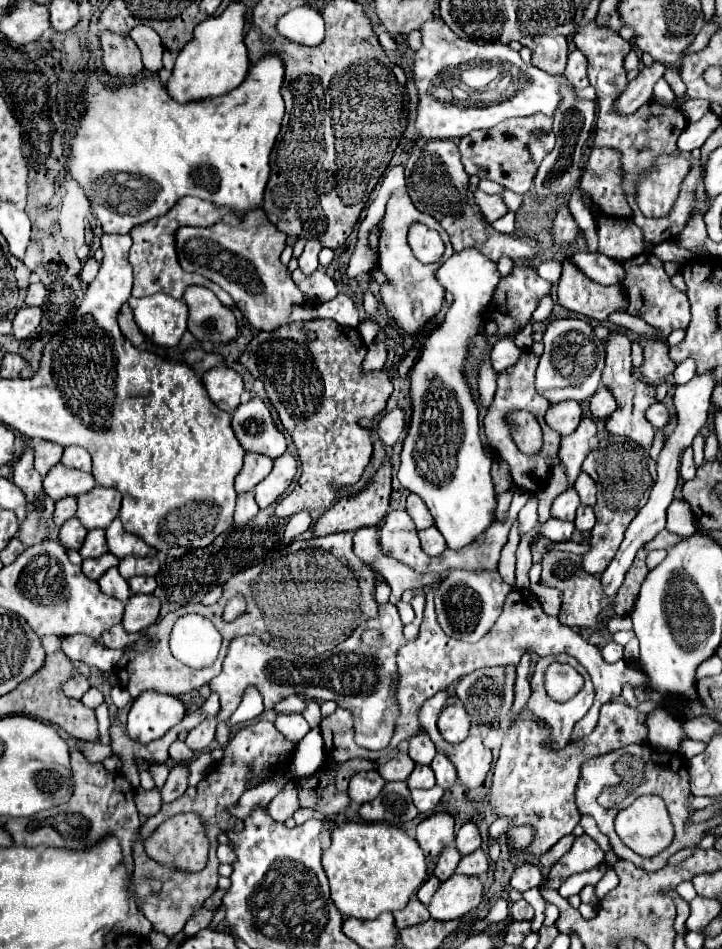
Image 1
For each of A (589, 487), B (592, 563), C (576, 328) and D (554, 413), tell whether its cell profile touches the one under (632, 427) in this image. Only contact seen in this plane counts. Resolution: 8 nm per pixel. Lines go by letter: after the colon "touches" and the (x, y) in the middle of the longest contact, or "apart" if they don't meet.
A: apart
B: touches (628, 439)
C: touches (604, 362)
D: apart

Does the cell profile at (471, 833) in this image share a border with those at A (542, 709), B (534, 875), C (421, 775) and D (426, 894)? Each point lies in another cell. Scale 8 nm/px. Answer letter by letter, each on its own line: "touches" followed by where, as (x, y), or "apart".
A: apart
B: apart
C: apart
D: apart

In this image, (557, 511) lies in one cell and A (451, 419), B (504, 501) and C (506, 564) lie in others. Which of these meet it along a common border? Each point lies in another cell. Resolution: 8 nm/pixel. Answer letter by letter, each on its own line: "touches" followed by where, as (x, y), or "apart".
A: apart
B: apart
C: apart

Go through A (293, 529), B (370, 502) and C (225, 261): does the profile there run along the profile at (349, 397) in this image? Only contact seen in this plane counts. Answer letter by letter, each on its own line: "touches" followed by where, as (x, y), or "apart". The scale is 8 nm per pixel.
A: touches (299, 511)
B: touches (335, 501)
C: touches (310, 320)

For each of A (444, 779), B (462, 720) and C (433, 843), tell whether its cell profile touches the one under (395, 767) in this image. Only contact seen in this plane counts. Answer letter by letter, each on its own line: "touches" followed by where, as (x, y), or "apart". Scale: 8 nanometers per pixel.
A: apart
B: apart
C: apart

